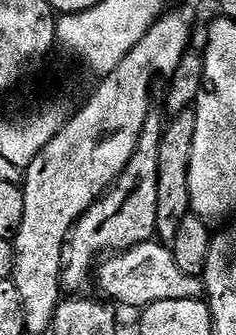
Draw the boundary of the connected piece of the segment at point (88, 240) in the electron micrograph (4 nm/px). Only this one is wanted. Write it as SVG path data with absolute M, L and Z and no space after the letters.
M156 144L140 145L115 186L76 222L64 248L64 263L60 265L60 285L69 295L76 296L86 291L84 289L91 278L93 281L94 267L101 256L132 250L144 242L153 241L158 216L159 151Z

